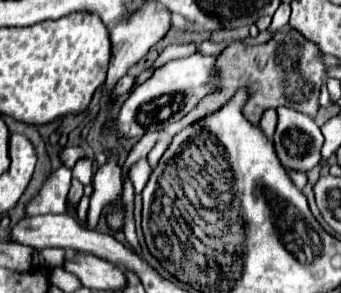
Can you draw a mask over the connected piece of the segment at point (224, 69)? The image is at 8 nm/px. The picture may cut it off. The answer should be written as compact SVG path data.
M299 32L275 34L269 42L259 44L259 46L245 46L241 42L231 44L217 58L221 90L203 98L193 112L189 112L179 122L171 124L169 136L175 136L183 128L199 122L203 116L211 116L211 112L217 112L219 108L223 108L223 104L227 104L239 88L247 88L249 92L247 104L243 106L243 116L255 126L259 124L265 110L279 108L279 106L287 106L307 116L315 116L319 108L319 102L317 102L319 90L321 90L323 74L325 74L325 66L315 58L315 52L317 52L317 46L305 40Z

